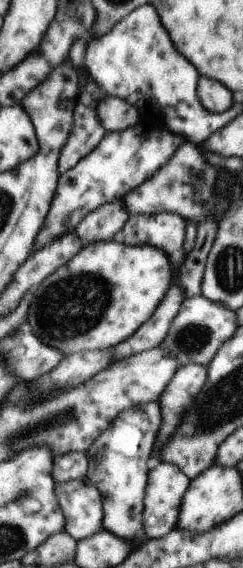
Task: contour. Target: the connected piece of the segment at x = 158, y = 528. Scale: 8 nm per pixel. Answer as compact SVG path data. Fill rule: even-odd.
M160 462L148 474L144 498L144 530L150 539L162 538L176 528L182 497L191 480L175 464Z

